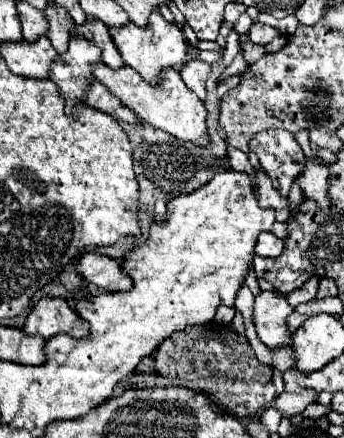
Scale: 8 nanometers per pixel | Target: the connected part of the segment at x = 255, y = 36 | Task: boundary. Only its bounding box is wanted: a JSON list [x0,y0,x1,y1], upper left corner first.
[248,22,276,44]

